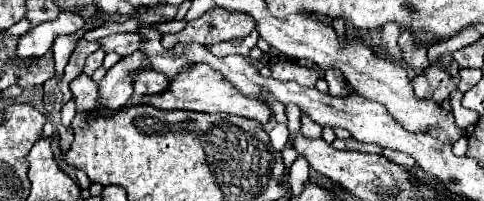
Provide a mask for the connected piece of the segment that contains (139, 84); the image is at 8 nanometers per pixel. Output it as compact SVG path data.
M138 70L134 74L132 102L140 102L144 96L160 96L160 92L164 92L164 88L168 88L170 82L170 76L164 76L156 70Z

